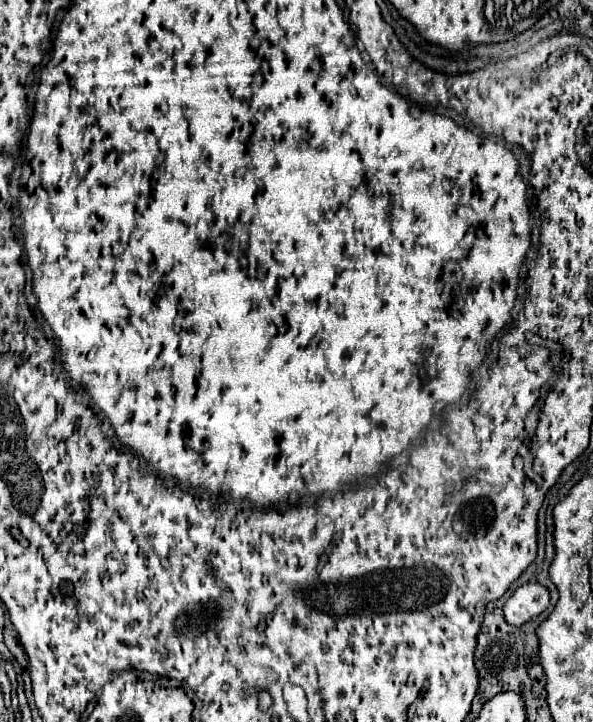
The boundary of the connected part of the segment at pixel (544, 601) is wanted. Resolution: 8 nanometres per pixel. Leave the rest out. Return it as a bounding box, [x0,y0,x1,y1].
[503,581,549,625]

